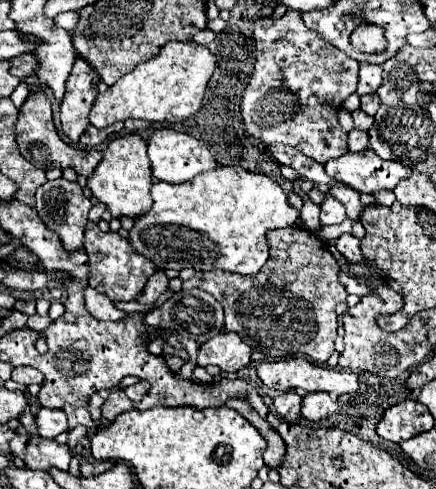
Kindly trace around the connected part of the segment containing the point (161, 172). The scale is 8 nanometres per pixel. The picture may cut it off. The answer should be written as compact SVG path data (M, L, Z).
M168 127L156 129L148 141L148 157L152 163L152 175L156 181L166 181L166 183L184 183L194 179L198 173L216 169L216 157L210 153L210 149L196 137L188 133L180 133Z

